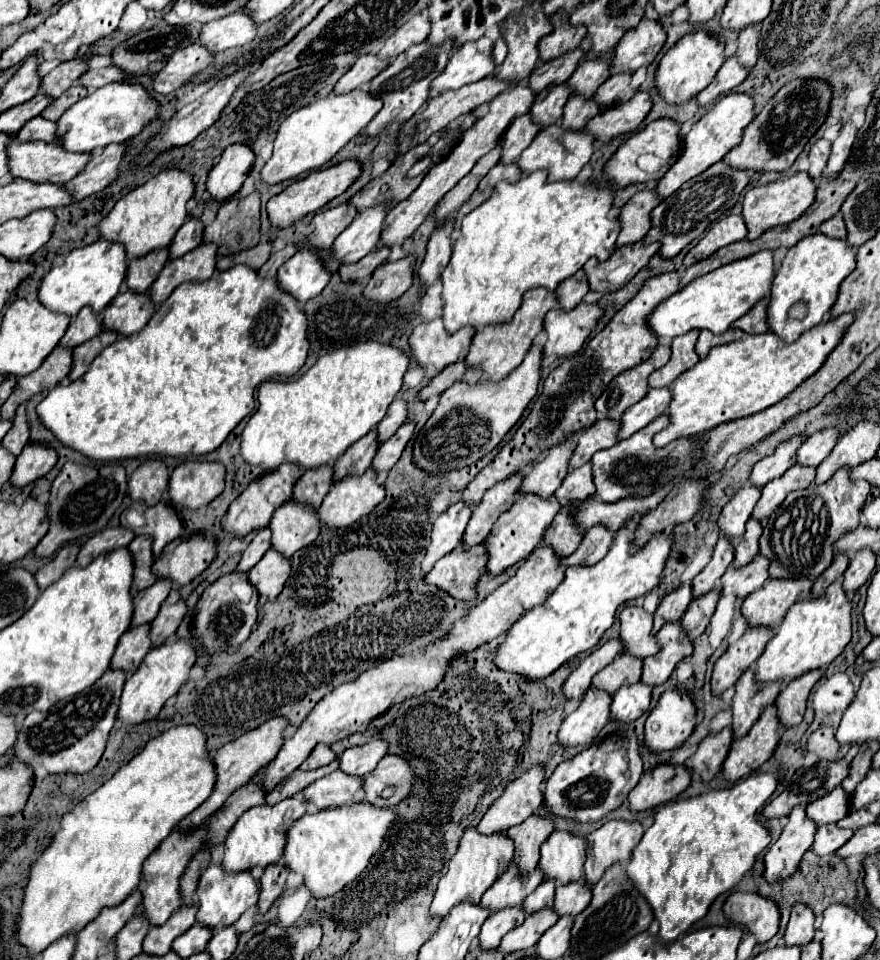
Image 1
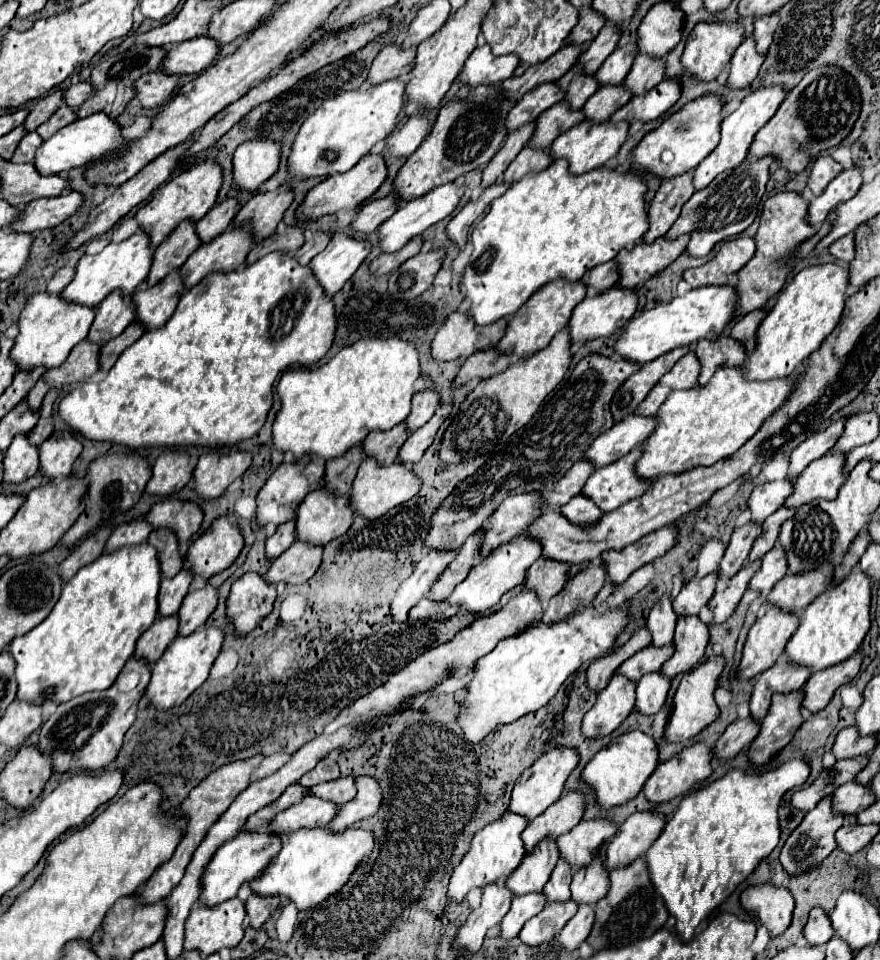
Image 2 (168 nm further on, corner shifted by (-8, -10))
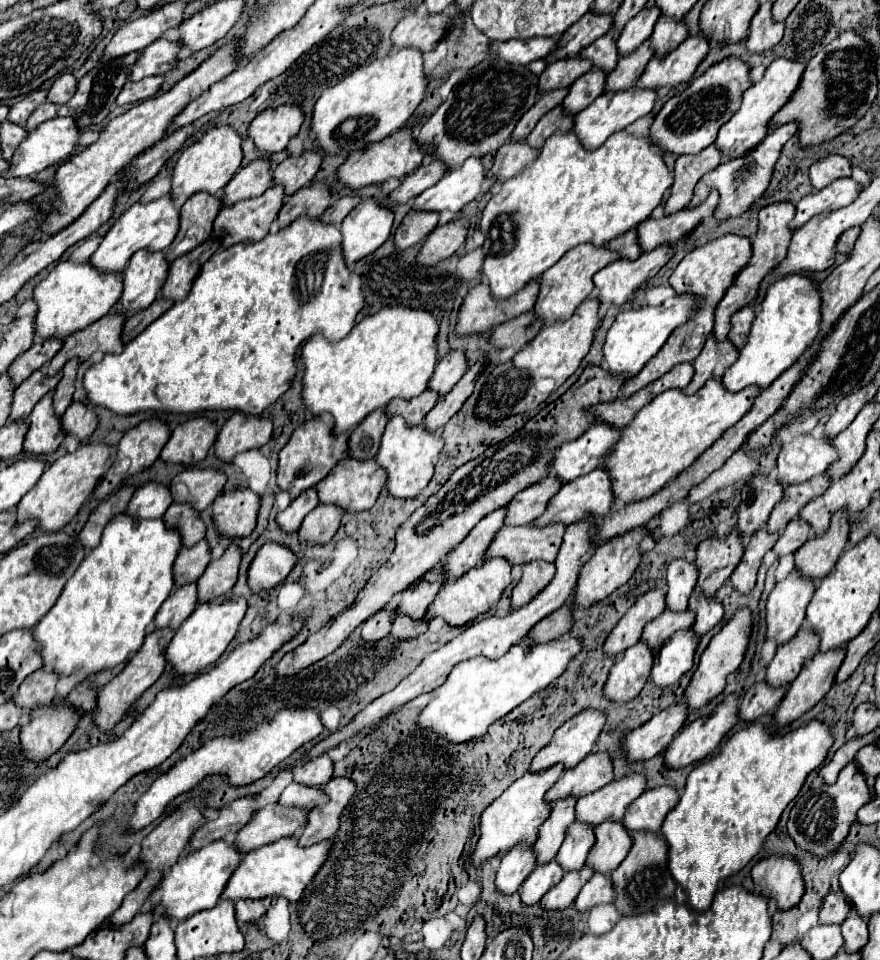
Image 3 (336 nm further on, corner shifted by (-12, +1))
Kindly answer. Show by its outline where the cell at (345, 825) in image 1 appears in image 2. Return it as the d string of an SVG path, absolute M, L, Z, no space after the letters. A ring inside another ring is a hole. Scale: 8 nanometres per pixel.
M302 828L282 838L282 850L278 856L246 886L258 896L286 896L296 904L298 910L308 910L338 892L372 848L374 836L366 830L348 828L344 832L332 834L326 828Z

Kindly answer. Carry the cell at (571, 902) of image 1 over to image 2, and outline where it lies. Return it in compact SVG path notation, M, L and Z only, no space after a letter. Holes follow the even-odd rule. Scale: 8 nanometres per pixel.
M600 854L592 858L590 864L582 866L570 884L572 888L572 900L578 904L596 904L600 898L608 892L608 868L604 868L604 862Z

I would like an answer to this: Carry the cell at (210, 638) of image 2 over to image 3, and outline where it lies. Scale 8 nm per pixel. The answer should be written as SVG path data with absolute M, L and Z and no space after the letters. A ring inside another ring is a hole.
M242 597L228 599L224 603L204 603L180 625L166 649L166 661L176 675L196 675L214 665L226 651L228 643L234 639L238 625L246 613L246 601Z

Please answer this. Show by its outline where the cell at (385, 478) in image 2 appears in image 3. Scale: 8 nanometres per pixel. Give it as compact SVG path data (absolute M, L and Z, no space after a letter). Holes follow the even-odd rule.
M392 417L392 419L388 421L388 425L386 425L386 431L384 431L384 435L382 435L380 449L378 449L376 457L374 457L376 465L382 467L382 469L388 473L388 477L386 477L386 491L388 491L392 497L416 497L416 495L420 495L420 491L422 491L422 489L430 483L430 479L432 479L434 459L436 459L436 455L440 453L440 449L442 449L442 439L436 437L434 433L430 433L430 431L426 431L426 429L418 429L418 427L416 427L416 429L410 429L410 427L406 427L406 423L404 423L402 417Z

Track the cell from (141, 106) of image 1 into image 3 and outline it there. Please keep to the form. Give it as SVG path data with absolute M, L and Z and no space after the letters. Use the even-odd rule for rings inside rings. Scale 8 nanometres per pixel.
M54 117L52 121L46 121L44 125L40 125L36 131L32 131L22 145L18 147L18 151L12 157L12 165L10 171L6 173L8 177L16 175L16 177L32 177L34 173L44 171L50 165L58 165L64 163L68 157L72 157L78 149L78 137L80 137L80 129L74 117Z

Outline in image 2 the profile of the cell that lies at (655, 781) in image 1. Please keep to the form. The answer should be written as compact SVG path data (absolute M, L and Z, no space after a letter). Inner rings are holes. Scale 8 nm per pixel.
M698 742L658 764L654 774L644 784L646 798L650 802L666 802L688 792L694 784L712 774L712 756L712 748L706 742Z

